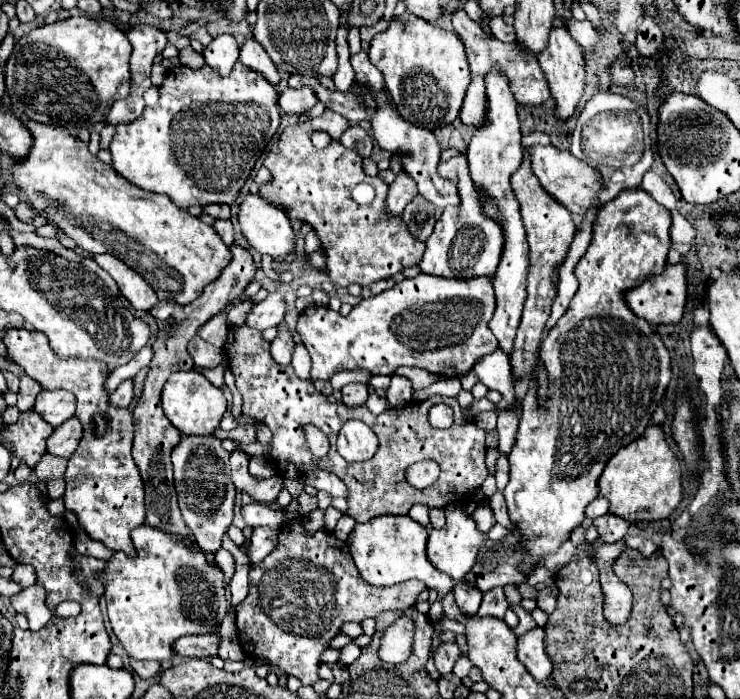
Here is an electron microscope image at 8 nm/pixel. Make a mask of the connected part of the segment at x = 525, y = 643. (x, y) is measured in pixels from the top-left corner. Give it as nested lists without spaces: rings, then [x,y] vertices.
[[[536,626],[534,630],[518,638],[518,660],[528,668],[528,672],[538,682],[544,682],[546,678],[550,678],[552,668],[554,668],[544,650],[544,634],[546,630]]]

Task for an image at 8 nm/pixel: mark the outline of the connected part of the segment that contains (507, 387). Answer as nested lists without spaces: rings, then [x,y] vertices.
[[[496,350],[496,352],[484,356],[473,368],[482,384],[486,384],[490,390],[502,392],[504,398],[496,404],[498,410],[504,410],[512,404],[518,404],[510,370],[512,370],[512,366],[508,366],[508,354],[504,354],[502,350]]]

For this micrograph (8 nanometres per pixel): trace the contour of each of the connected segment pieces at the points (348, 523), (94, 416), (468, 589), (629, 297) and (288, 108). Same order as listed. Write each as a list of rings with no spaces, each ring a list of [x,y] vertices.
[[[342,515],[334,528],[333,533],[338,539],[346,541],[355,525],[356,521],[352,517]]]
[[[12,328],[4,336],[4,344],[8,348],[8,356],[26,370],[30,378],[34,378],[43,389],[64,389],[74,392],[76,404],[78,404],[78,418],[84,426],[84,438],[80,440],[76,452],[68,460],[68,468],[64,474],[66,480],[66,494],[64,504],[68,510],[78,514],[80,526],[88,532],[90,538],[100,540],[106,548],[114,552],[124,552],[126,556],[134,556],[136,548],[130,538],[130,532],[136,526],[144,524],[144,484],[140,482],[140,472],[136,470],[136,462],[132,458],[132,416],[128,408],[116,408],[108,402],[110,392],[104,388],[104,382],[110,376],[110,370],[96,360],[60,360],[56,354],[52,354],[52,348],[48,344],[48,338],[36,330],[24,330],[24,328]]]
[[[458,582],[452,592],[454,592],[454,598],[464,614],[470,614],[470,616],[476,614],[478,606],[482,602],[482,594],[480,594],[480,590],[476,590],[476,586],[468,586],[466,582]]]
[[[676,264],[676,266],[666,266],[666,270],[660,276],[652,276],[642,282],[642,286],[632,288],[626,294],[626,302],[630,310],[634,310],[636,316],[646,318],[652,326],[658,324],[678,324],[684,314],[686,306],[686,296],[688,296],[688,280],[686,280],[686,264]]]
[[[304,86],[304,88],[298,88],[298,90],[286,88],[280,94],[278,104],[280,104],[284,114],[288,114],[288,116],[300,116],[302,112],[312,110],[318,104],[318,98],[316,98],[316,94],[312,94],[310,86]]]

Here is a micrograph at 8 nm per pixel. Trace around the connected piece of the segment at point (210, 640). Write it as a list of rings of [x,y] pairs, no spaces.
[[[204,634],[204,636],[184,636],[174,642],[174,650],[180,656],[188,658],[212,658],[216,656],[216,642],[220,642],[218,634]]]

